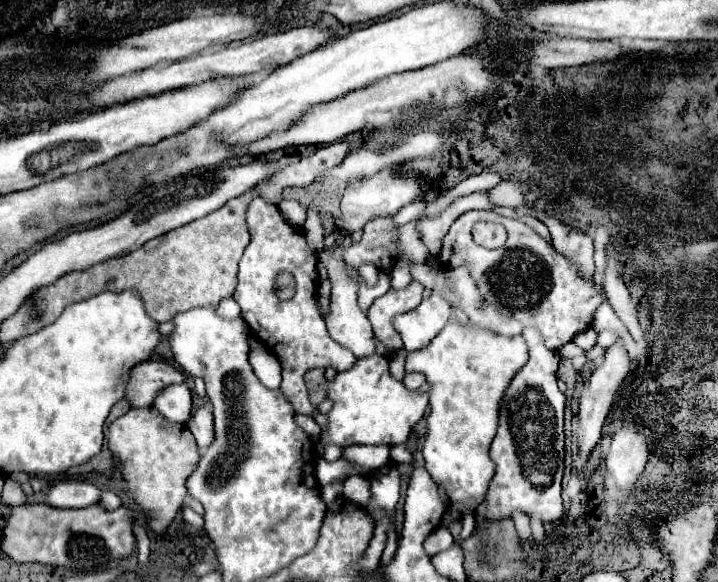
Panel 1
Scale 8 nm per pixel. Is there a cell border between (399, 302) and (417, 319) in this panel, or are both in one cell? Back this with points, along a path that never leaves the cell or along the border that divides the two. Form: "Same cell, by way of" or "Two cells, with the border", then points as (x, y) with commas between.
Two cells, with the border (404, 348), (401, 336), (394, 326), (394, 318), (397, 315), (402, 315), (416, 309), (423, 300)

